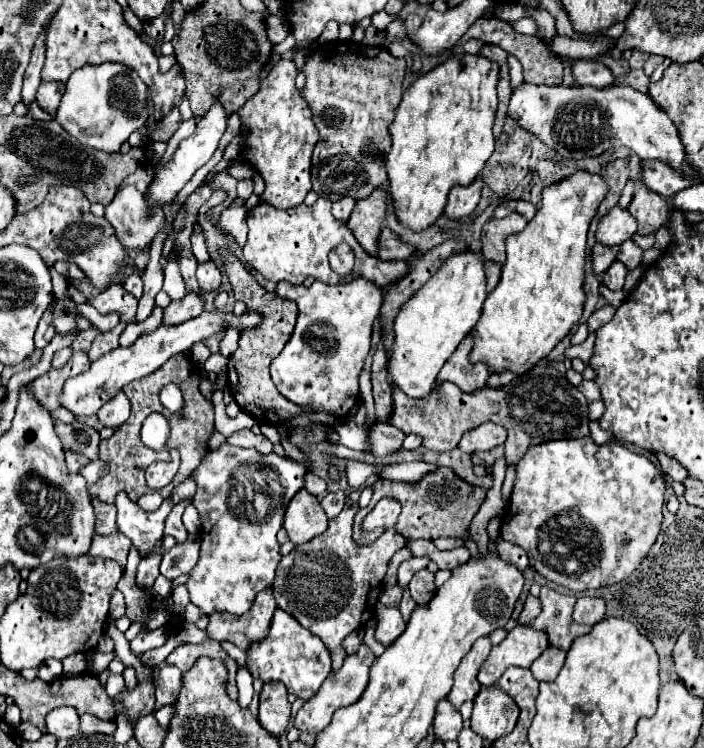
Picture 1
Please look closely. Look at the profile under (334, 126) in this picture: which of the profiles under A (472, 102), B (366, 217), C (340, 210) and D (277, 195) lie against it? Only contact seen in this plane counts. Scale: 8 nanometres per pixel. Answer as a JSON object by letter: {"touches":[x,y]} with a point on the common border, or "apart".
{"A":{"touches":[390,137]},"B":{"touches":[369,195]},"C":{"touches":[344,197]},"D":{"touches":[316,130]}}

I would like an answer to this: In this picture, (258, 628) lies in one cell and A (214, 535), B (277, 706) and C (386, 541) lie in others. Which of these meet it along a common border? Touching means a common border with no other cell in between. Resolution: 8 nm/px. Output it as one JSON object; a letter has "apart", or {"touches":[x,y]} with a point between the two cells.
{"A":{"touches":[242,613]},"B":"apart","C":{"touches":[273,596]}}

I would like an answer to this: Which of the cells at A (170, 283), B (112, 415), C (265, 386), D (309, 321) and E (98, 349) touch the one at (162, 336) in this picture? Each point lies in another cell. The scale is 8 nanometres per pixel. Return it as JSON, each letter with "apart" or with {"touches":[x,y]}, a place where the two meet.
{"A":"apart","B":{"touches":[108,399]},"C":{"touches":[259,324]},"D":"apart","E":{"touches":[104,353]}}

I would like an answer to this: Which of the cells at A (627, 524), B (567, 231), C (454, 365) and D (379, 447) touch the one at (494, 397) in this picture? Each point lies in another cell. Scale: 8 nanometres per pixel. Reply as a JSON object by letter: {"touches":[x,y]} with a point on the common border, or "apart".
{"A":{"touches":[547,442]},"B":{"touches":[527,371]},"C":{"touches":[460,387]},"D":{"touches":[396,427]}}

